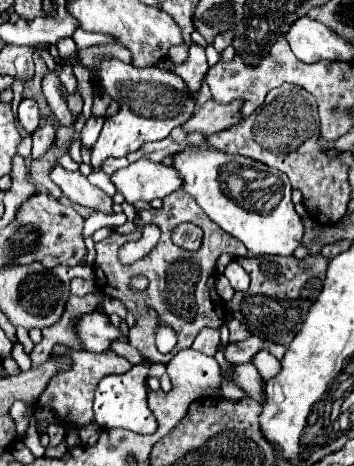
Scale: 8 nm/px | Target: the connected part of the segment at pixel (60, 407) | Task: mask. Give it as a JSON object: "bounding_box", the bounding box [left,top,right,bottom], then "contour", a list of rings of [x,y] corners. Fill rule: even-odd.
{"bounding_box":[39,344,131,428],"contour":[[[57,344],[53,348],[53,356],[55,360],[67,354],[69,356],[69,368],[67,370],[59,370],[47,384],[47,388],[43,390],[43,394],[39,396],[39,406],[43,410],[51,410],[55,412],[55,416],[59,418],[59,422],[63,426],[73,426],[73,428],[83,428],[87,424],[93,422],[93,396],[95,396],[95,388],[99,384],[101,378],[109,376],[109,374],[125,374],[127,370],[131,370],[131,362],[121,358],[119,354],[107,350],[101,354],[95,352],[87,352],[87,350],[73,350],[67,348],[63,344]]]}

